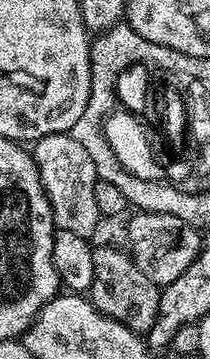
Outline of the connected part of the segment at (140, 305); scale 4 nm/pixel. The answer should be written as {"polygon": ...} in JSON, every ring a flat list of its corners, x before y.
{"polygon":[[94,247,92,257,94,280,88,292,88,298,101,315,120,321,128,329,139,333,149,333,152,325,158,321,158,297,160,287,144,277,134,264,130,253,118,247]]}

